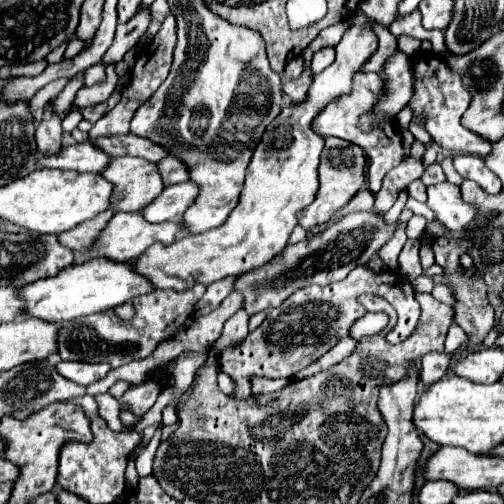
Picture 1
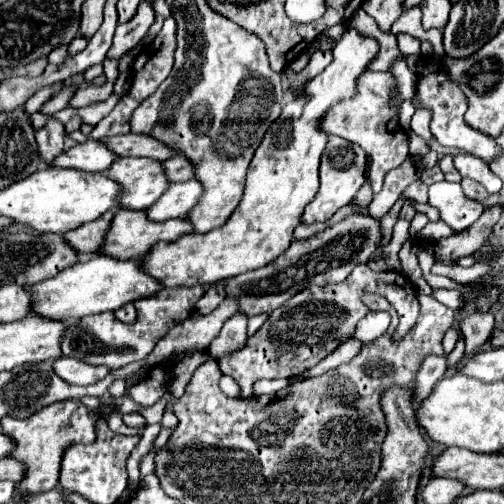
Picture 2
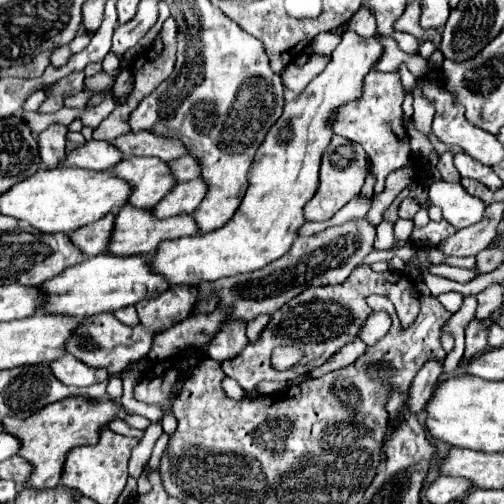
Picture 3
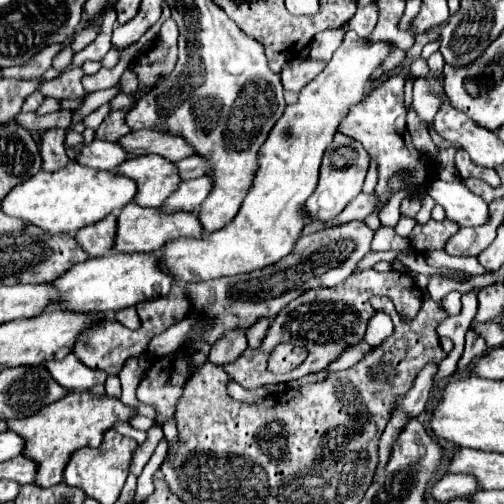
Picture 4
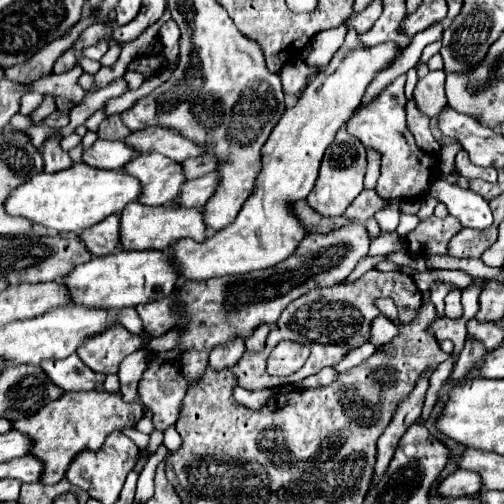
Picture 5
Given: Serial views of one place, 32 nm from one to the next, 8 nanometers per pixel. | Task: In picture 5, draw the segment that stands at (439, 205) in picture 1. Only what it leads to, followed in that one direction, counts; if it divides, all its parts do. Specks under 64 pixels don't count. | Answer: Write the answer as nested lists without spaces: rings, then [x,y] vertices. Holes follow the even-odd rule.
[[[436,180],[430,196],[434,196],[438,202],[444,202],[448,214],[456,216],[466,228],[484,230],[494,224],[494,216],[488,202],[472,190],[462,190],[446,180]]]

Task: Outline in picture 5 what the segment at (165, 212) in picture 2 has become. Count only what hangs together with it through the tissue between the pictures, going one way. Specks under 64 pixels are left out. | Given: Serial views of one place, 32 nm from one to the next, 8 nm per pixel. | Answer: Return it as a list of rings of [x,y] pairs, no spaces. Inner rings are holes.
[[[210,172],[208,176],[200,176],[196,180],[188,180],[188,184],[184,184],[184,192],[180,192],[180,204],[192,208],[192,206],[204,206],[212,194],[216,192],[220,184],[220,172]]]

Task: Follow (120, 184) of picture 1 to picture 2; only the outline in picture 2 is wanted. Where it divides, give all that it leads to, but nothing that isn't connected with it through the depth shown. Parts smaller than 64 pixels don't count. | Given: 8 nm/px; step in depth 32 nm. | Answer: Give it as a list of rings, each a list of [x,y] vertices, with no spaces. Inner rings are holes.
[[[120,158],[112,164],[108,176],[128,188],[128,196],[124,196],[120,208],[148,210],[170,186],[162,162],[152,158]]]

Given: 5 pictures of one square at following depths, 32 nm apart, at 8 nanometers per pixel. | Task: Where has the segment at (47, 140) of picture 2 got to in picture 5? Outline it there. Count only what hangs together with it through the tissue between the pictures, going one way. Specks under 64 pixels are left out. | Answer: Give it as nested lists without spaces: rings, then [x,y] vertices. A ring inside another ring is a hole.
[[[50,138],[46,142],[42,150],[42,158],[44,158],[44,172],[62,172],[74,164],[72,158],[66,152],[62,152],[60,138]]]

